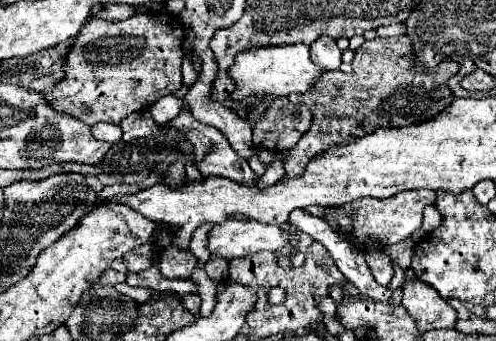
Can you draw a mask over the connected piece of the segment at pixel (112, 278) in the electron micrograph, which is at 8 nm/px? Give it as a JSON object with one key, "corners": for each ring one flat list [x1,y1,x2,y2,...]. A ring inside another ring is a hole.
{"corners":[[108,268,108,270,104,270,104,272,100,274,98,284,108,284,108,286,114,286,114,284,124,282,124,280,126,280,126,274,120,274,120,272,116,272,116,270]]}

